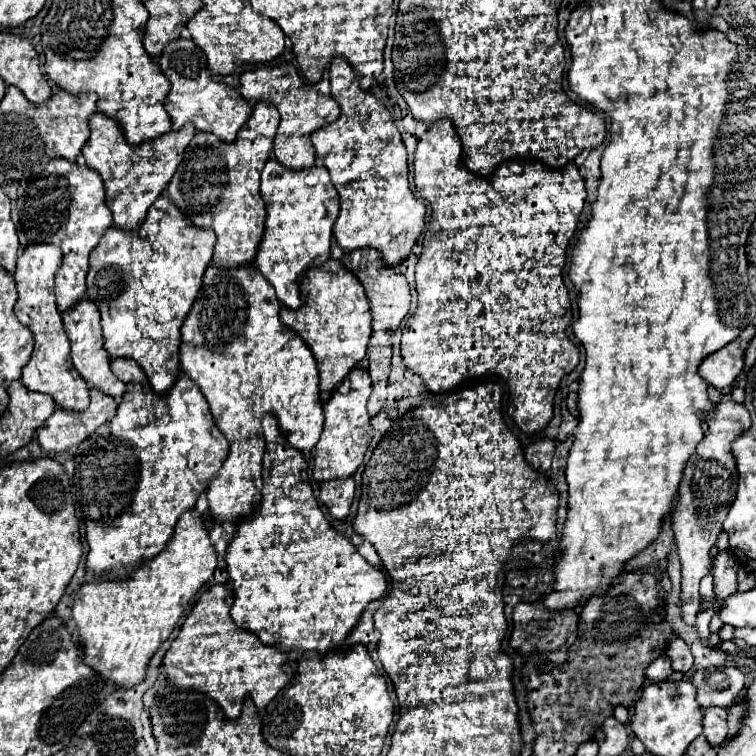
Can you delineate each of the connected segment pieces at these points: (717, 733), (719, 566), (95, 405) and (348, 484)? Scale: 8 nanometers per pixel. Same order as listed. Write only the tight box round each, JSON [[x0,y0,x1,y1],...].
[[703,707,729,747],[713,549,739,601],[37,389,117,453],[319,477,355,521]]

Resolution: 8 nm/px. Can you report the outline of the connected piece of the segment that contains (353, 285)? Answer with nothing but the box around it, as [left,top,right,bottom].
[281,259,371,391]

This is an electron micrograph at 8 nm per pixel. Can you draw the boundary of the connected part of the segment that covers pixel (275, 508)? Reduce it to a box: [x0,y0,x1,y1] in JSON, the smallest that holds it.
[225,417,387,653]

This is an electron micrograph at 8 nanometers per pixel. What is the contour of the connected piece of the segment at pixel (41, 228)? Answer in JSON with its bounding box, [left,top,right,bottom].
[13,159,113,311]

